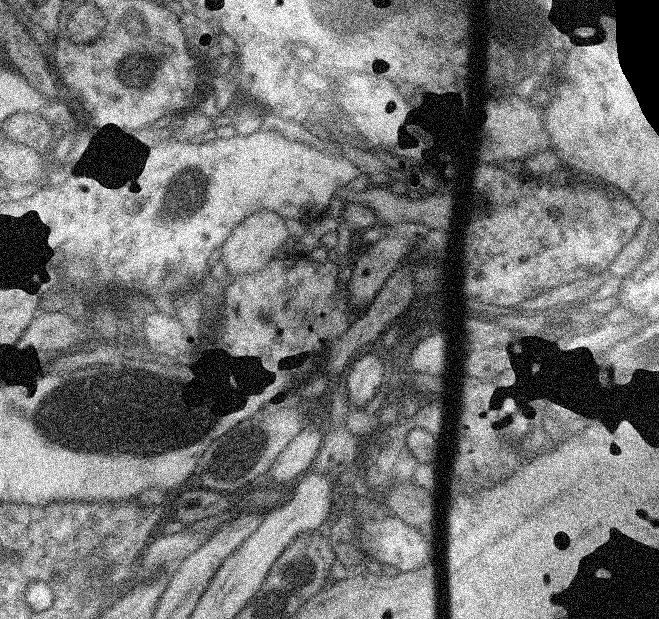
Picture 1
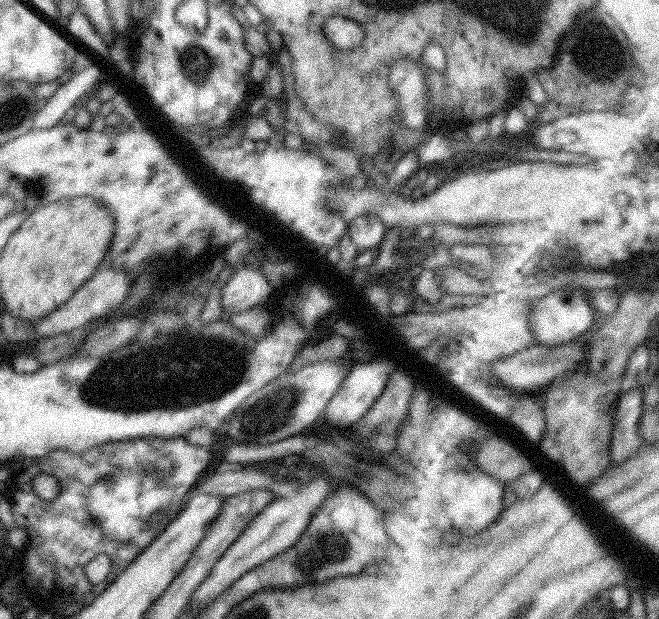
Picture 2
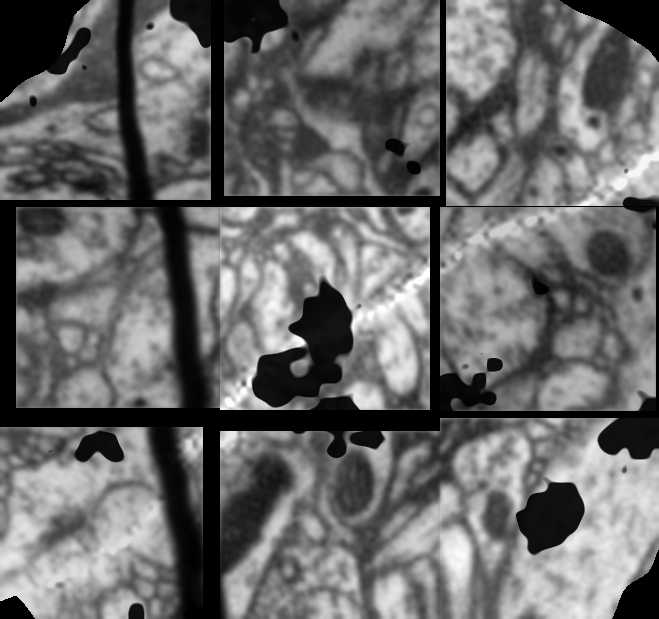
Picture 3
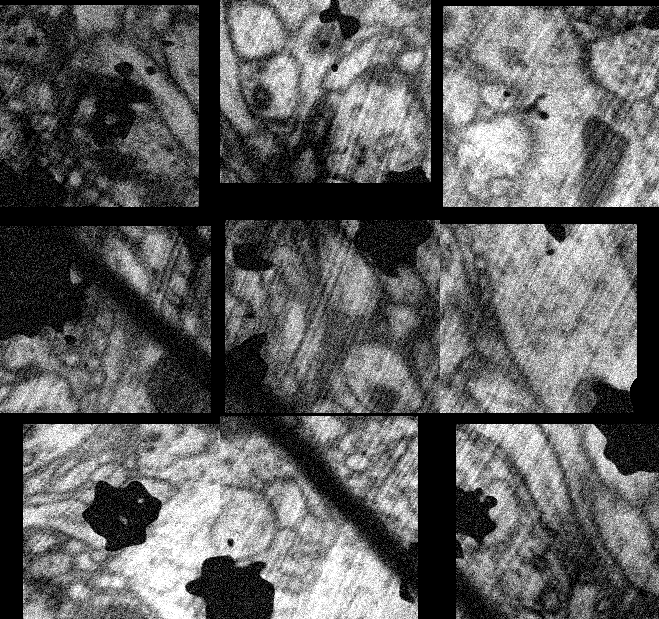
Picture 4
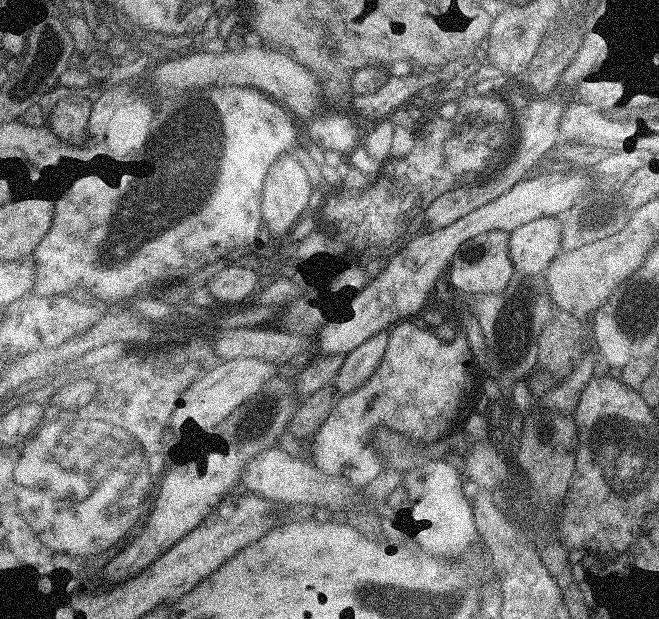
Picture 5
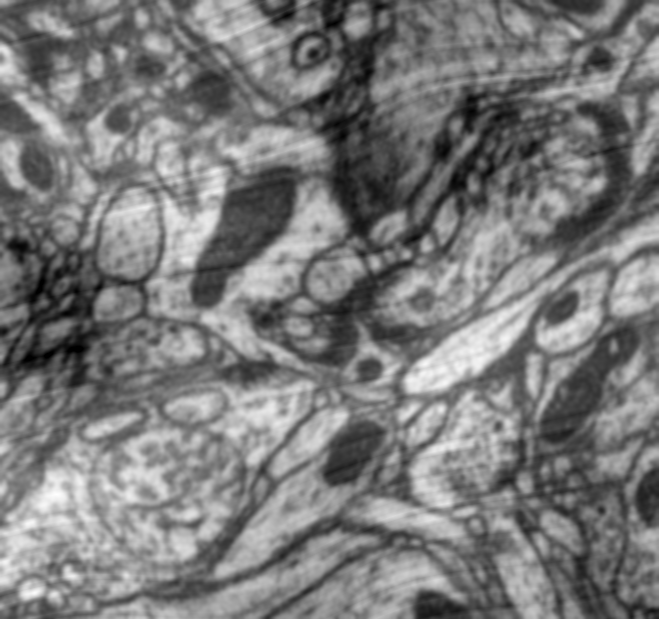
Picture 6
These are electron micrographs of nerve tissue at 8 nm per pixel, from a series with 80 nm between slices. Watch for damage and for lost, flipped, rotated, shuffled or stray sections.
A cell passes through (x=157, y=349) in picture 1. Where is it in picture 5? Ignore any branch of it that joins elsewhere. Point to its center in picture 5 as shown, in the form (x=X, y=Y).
(x=236, y=286)

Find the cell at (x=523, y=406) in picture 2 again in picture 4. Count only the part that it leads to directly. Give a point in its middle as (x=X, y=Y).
(x=342, y=74)

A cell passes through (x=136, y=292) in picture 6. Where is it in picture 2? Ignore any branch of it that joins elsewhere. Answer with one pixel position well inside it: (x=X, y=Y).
(x=102, y=294)

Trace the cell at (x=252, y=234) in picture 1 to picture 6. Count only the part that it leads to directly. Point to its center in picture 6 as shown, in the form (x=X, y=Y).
(x=334, y=276)

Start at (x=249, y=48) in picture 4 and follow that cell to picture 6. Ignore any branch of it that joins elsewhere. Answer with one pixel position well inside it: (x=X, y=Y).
(x=640, y=285)

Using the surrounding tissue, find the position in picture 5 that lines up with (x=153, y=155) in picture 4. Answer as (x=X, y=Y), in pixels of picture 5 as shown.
(x=439, y=170)

